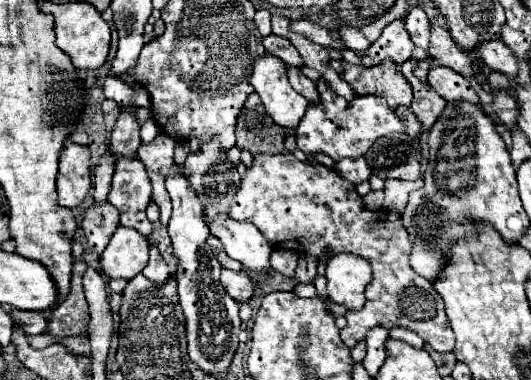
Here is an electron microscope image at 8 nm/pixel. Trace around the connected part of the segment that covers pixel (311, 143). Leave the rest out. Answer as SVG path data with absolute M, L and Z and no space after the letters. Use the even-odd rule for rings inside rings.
M323 80L317 82L317 90L321 94L321 104L311 104L297 126L297 146L305 154L325 152L335 162L343 158L359 158L371 148L377 138L389 136L393 132L405 132L403 122L395 116L395 112L381 96L355 96L353 102L347 102L343 96L331 92L327 84L323 84Z

